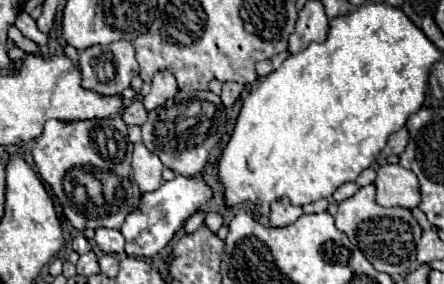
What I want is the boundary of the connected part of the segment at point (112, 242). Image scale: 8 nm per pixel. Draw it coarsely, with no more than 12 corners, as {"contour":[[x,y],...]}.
{"contour":[[97,228],[95,242],[105,254],[123,256],[119,230]]}

